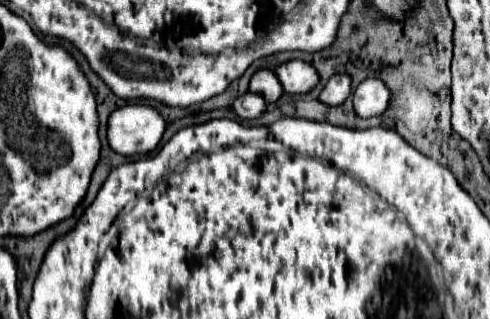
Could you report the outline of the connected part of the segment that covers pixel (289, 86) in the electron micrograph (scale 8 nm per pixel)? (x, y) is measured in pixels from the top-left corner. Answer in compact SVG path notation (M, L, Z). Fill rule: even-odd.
M304 60L284 62L274 72L276 72L278 80L284 84L284 92L290 92L290 94L306 94L320 80L316 68Z

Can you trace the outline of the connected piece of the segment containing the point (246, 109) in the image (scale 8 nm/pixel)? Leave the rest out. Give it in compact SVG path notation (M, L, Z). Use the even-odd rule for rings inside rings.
M246 92L234 102L232 108L240 118L258 118L266 110L266 100L256 92Z

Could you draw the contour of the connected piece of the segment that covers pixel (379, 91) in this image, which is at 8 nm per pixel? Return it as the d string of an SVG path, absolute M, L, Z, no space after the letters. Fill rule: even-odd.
M368 78L354 92L354 110L360 118L380 116L388 110L390 100L392 100L390 88L378 78Z

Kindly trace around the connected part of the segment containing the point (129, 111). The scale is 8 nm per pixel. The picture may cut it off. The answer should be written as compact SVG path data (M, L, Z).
M128 104L108 118L106 138L110 148L122 156L146 155L158 146L164 126L162 116L154 108Z

